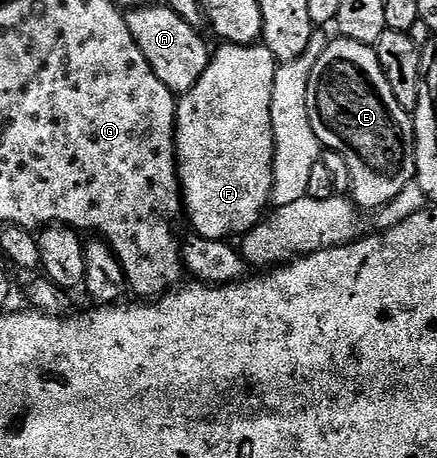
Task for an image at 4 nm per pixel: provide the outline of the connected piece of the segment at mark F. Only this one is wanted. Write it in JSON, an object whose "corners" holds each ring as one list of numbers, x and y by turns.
{"corners":[[222,43,219,46,209,54,207,69,199,81,177,98,173,140,184,217,190,220,190,229,195,234,210,240,230,239,233,233,247,233,263,220,271,204,274,143,270,110,273,80,280,64,272,51,261,43]]}

